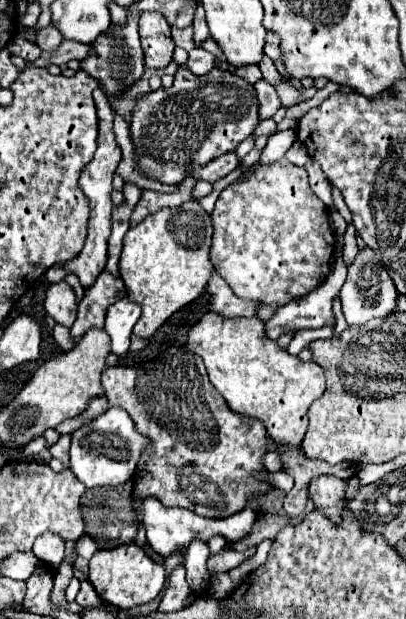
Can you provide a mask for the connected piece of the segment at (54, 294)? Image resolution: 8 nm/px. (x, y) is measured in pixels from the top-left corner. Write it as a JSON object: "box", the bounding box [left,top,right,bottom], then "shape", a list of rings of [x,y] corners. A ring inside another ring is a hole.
{"box":[45,282,77,328],"shape":[[[65,282],[53,284],[45,296],[45,312],[57,324],[71,328],[77,318],[77,300],[75,300],[73,288]]]}

